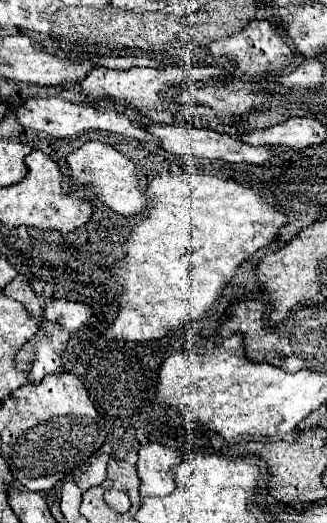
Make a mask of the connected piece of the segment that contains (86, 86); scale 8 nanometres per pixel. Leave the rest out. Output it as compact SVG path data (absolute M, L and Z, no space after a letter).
M131 67L127 71L107 71L107 69L95 69L81 81L81 91L87 97L87 101L99 101L103 95L117 97L121 101L127 101L135 109L139 109L143 115L151 117L154 123L170 124L173 122L173 114L168 107L173 105L173 95L179 93L185 79L208 79L215 75L217 67L167 67L167 69L149 69L149 67Z

